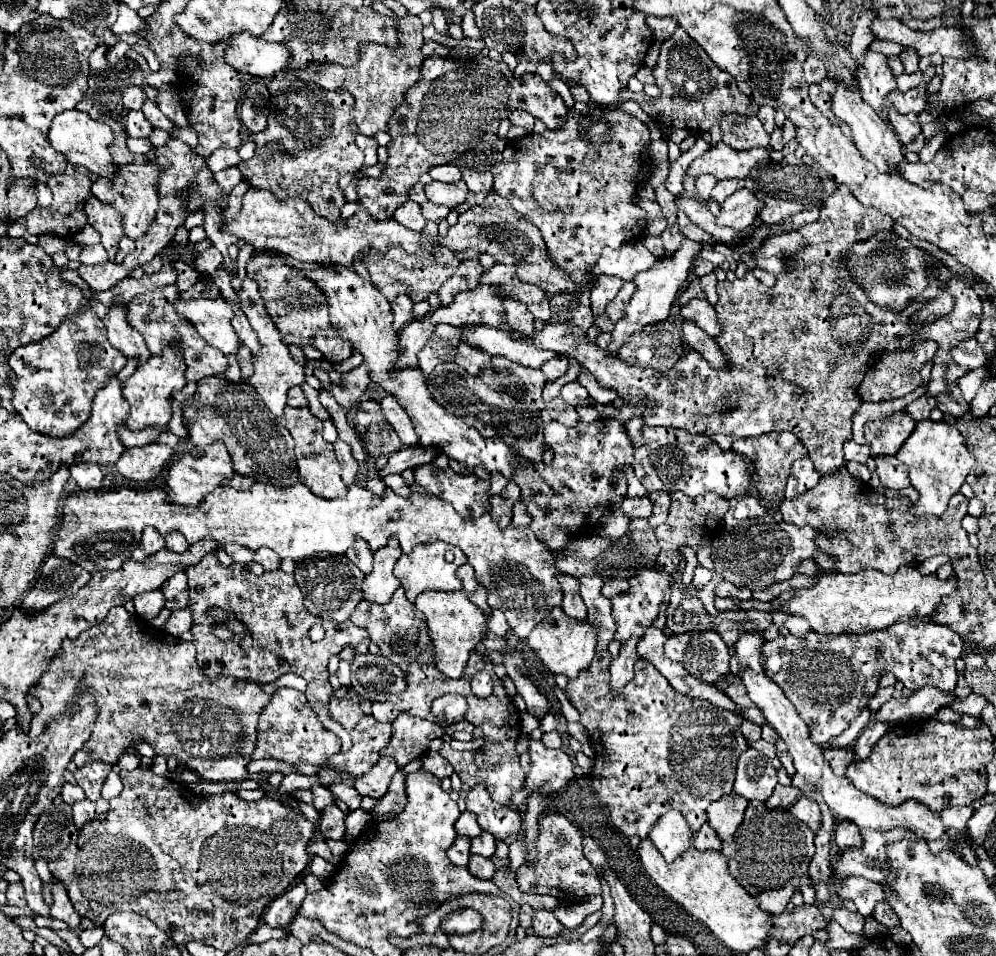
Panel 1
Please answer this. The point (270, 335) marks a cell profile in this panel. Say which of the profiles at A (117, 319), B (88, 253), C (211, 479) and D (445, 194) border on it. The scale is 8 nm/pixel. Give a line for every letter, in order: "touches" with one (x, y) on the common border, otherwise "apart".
A: apart
B: apart
C: apart
D: apart

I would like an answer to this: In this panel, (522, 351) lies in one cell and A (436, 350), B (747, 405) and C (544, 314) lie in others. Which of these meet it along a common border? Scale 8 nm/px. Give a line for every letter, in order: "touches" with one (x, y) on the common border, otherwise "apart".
A: touches (459, 334)
B: touches (539, 347)
C: apart

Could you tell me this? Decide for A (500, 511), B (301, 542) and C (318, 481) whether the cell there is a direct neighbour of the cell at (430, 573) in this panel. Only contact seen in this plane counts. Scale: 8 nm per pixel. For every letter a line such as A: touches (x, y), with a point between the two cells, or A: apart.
A: apart
B: touches (444, 542)
C: apart

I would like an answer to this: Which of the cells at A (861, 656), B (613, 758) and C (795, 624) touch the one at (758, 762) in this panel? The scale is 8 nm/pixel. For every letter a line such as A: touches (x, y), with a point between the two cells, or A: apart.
A: apart
B: touches (736, 769)
C: apart

